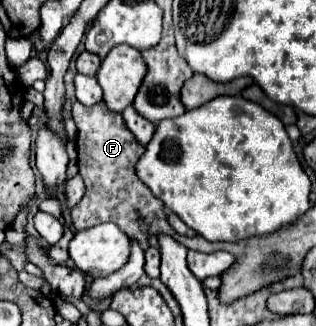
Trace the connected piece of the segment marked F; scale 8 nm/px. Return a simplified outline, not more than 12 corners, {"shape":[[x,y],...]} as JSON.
{"shape":[[73,105],[85,197],[77,231],[111,221],[147,241],[171,231],[135,173],[143,149],[121,113]]}

